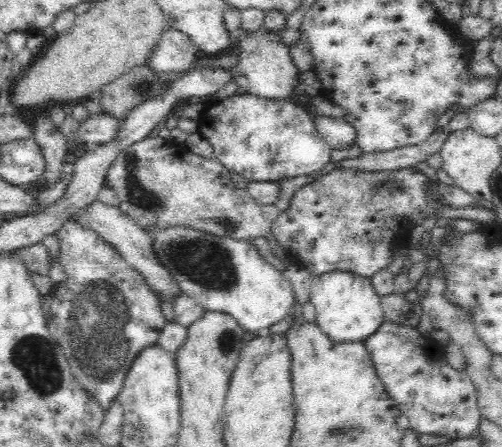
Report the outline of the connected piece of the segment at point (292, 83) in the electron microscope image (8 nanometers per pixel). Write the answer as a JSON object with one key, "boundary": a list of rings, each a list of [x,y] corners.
{"boundary":[[[263,28],[262,31],[259,33],[244,33],[244,31],[240,30],[240,34],[239,35],[239,47],[237,47],[237,49],[239,49],[239,63],[237,63],[236,67],[234,67],[232,69],[232,72],[234,73],[234,81],[236,81],[239,85],[240,91],[243,92],[249,92],[257,97],[261,97],[261,98],[265,98],[265,99],[273,99],[273,100],[291,100],[295,97],[295,95],[297,93],[299,93],[299,89],[298,89],[298,75],[301,73],[301,71],[299,71],[297,69],[297,66],[294,64],[294,61],[292,60],[292,57],[290,56],[290,52],[288,49],[288,46],[285,45],[285,43],[283,43],[283,41],[280,39],[279,35],[275,35],[272,33],[265,33],[263,32]]]}

